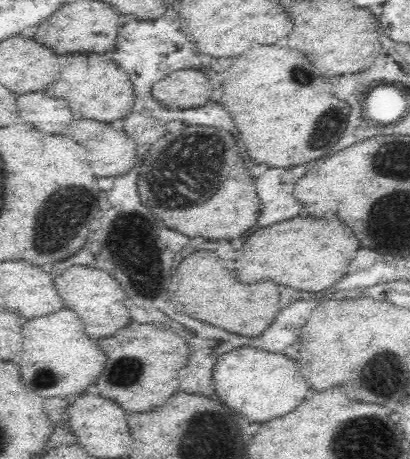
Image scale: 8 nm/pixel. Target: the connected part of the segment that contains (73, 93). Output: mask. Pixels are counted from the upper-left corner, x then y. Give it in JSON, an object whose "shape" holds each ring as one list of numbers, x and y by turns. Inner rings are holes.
{"shape":[[74,54,74,56,62,58,62,72,48,92,54,94,56,98,66,100,70,108,74,112,80,112,80,116,84,118,113,123,132,112,135,103,132,88,126,72,118,68,114,62,100,60,96,54,90,54,90,56]]}

